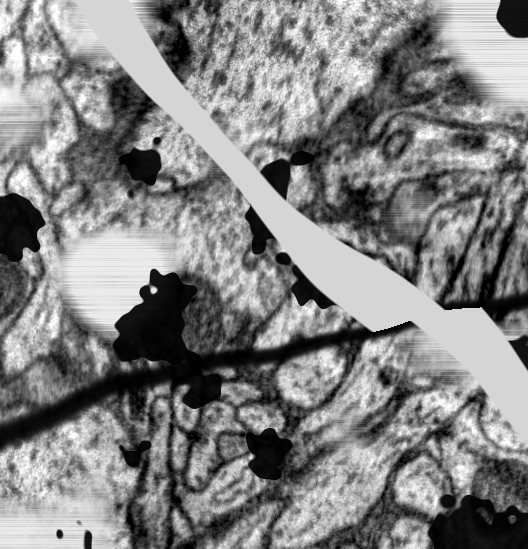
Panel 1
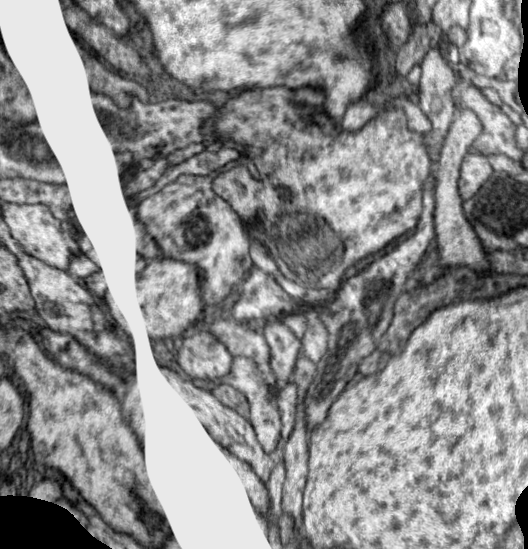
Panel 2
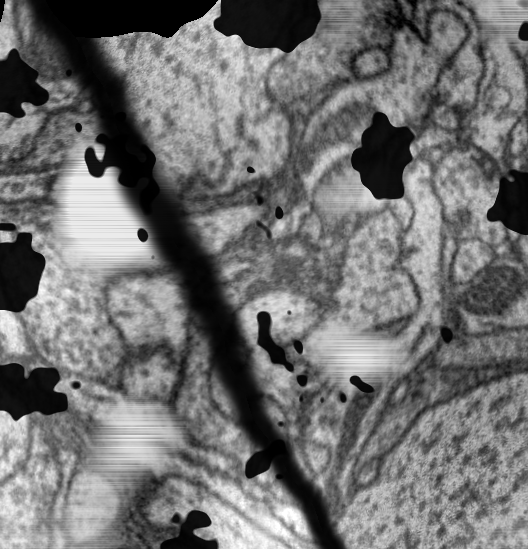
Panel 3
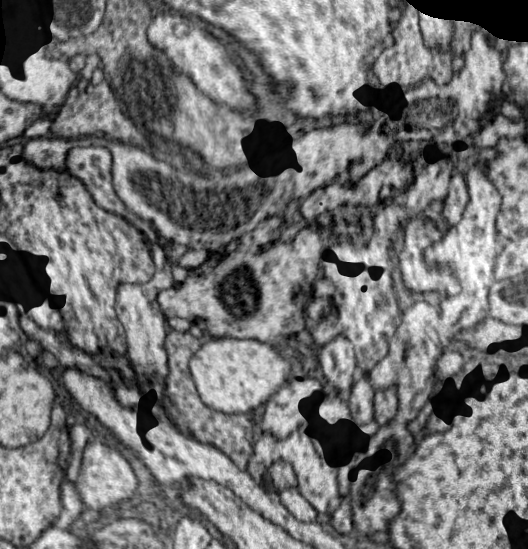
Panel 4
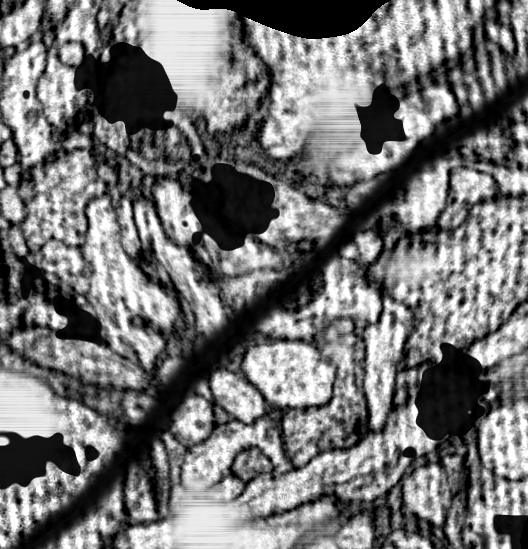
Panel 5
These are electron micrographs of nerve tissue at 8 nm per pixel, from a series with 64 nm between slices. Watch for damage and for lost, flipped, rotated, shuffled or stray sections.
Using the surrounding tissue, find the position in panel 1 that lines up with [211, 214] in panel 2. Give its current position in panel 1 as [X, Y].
[289, 326]

